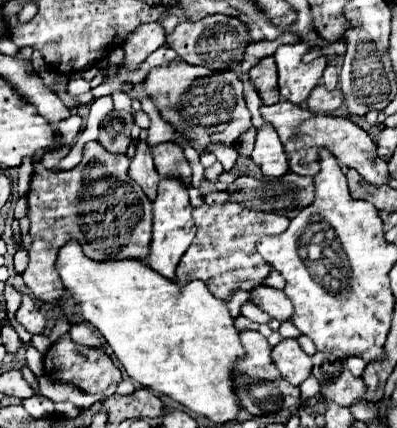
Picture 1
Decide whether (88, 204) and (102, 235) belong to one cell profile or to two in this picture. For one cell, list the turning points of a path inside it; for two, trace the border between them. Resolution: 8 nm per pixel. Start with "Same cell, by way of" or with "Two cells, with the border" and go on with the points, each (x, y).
Same cell, by way of (110, 206)

